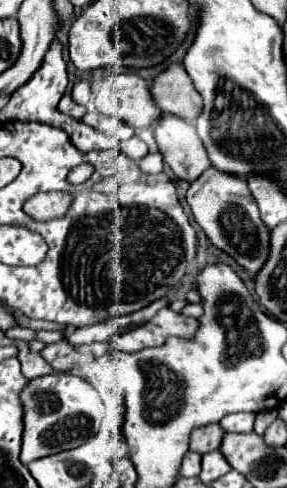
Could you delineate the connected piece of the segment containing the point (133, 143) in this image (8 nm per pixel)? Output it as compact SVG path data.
M132 137L132 139L128 139L128 141L122 141L122 143L120 143L120 149L122 149L124 155L128 155L128 157L134 159L134 161L140 161L140 159L148 153L148 147L146 147L138 137Z

